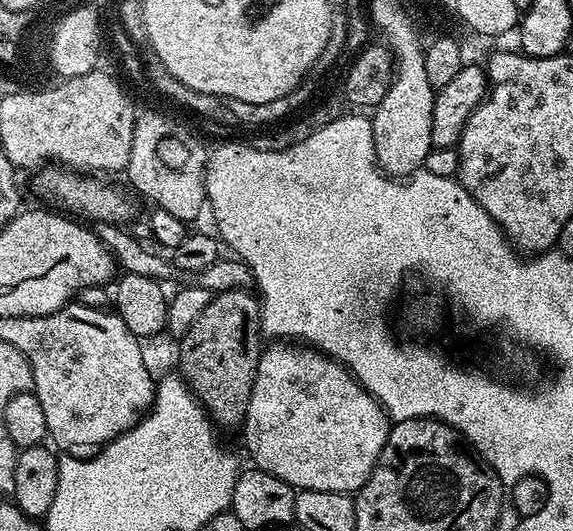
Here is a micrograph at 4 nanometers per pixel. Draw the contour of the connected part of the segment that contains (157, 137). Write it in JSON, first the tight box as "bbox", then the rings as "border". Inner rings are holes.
{"bbox":[126,111,208,222],"border":[[[141,111],[136,117],[133,145],[126,169],[128,180],[149,200],[150,205],[166,210],[185,222],[205,211],[208,191],[204,181],[206,148],[182,125],[160,112]]]}

